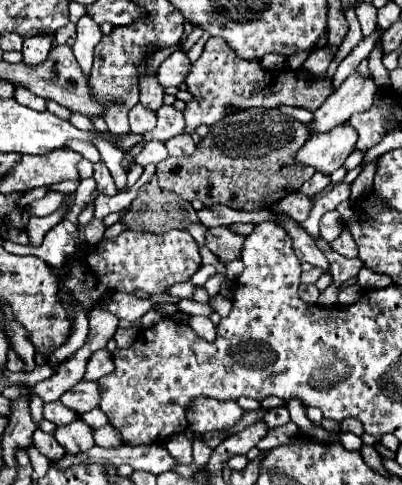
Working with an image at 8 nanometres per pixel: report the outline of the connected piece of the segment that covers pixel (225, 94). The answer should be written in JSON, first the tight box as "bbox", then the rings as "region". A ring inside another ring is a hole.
{"bbox":[184,37,334,135],"region":[[[210,37],[204,45],[204,53],[196,63],[192,63],[190,75],[186,77],[188,91],[194,95],[190,103],[186,103],[184,119],[186,129],[184,133],[192,135],[198,125],[214,125],[220,121],[230,105],[250,109],[250,107],[276,107],[276,105],[300,105],[302,109],[316,111],[322,101],[334,91],[328,89],[328,77],[308,77],[304,71],[280,69],[280,71],[266,71],[262,69],[260,61],[240,61],[220,37]],[[318,79],[318,81],[316,81]]]}

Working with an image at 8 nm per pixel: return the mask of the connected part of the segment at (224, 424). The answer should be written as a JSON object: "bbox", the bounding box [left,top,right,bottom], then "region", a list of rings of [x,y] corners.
{"bbox":[188,399,244,433],"region":[[[196,399],[188,407],[188,423],[194,433],[228,431],[244,417],[244,409],[236,401]]]}

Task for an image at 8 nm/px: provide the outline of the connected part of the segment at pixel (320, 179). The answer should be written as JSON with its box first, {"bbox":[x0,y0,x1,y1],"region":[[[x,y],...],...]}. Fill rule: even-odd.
{"bbox":[298,173,330,195],"region":[[[314,173],[314,177],[312,177],[308,183],[302,183],[302,185],[300,185],[298,193],[306,193],[306,195],[318,195],[318,193],[320,193],[320,191],[326,187],[326,183],[330,183],[330,177],[320,175],[320,173]]]}

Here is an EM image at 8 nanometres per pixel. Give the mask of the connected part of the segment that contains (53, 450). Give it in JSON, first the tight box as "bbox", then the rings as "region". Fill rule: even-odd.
{"bbox":[32,429,66,461],"region":[[[36,429],[32,439],[34,439],[36,449],[38,449],[44,457],[48,457],[50,461],[58,461],[58,459],[62,459],[62,457],[66,455],[66,451],[58,445],[58,441],[56,441],[50,433],[44,433],[42,429]]]}

